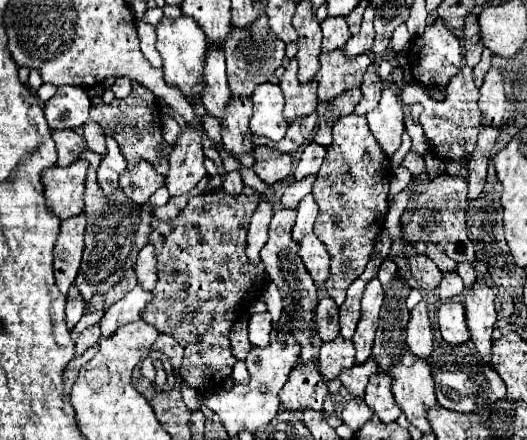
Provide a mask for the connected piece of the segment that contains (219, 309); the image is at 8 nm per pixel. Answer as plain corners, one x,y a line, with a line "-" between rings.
208,191
190,197
188,205
180,211
180,215
170,221
158,221
152,215
150,243
154,245
156,251
154,257
156,257
158,281
152,291
152,301
142,311
142,319
148,325
156,327
158,333
172,335
184,347
180,377
190,387
200,389
200,393
222,387
224,379
232,373
236,361
232,357
230,339
228,339
230,327
244,313
244,307
248,307
262,295
268,283
268,273
264,269
264,263
252,265
246,257
246,231
258,203
260,203
260,193
234,197
224,191

